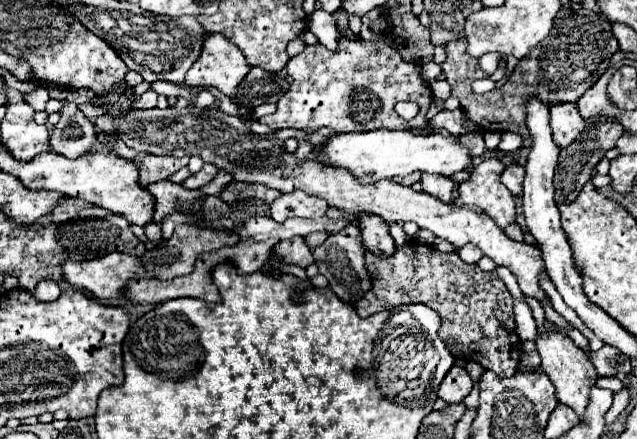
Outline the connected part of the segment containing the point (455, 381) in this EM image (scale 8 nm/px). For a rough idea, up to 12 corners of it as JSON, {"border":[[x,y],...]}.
{"border":[[453,365],[439,385],[445,403],[461,403],[473,389],[465,367]]}

